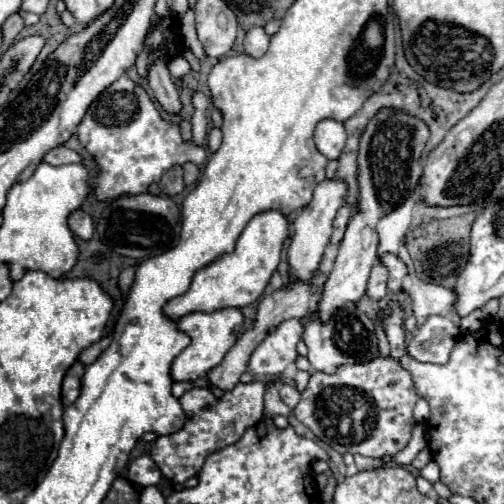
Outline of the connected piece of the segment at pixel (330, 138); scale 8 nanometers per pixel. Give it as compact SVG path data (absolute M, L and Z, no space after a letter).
M326 118L322 122L318 122L316 130L314 130L314 142L316 148L328 158L338 158L342 154L342 148L346 144L346 130L342 122L336 122L332 118Z

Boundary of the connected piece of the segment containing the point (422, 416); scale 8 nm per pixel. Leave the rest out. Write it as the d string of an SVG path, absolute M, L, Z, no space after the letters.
M419 398L414 408L414 419L417 423L427 421L430 416L430 408L428 401L424 398Z

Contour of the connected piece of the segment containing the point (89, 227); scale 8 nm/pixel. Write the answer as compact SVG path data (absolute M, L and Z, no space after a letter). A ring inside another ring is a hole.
M80 208L74 210L68 216L68 226L82 240L90 240L92 234L94 234L94 222L92 222L92 218L84 210L80 210Z

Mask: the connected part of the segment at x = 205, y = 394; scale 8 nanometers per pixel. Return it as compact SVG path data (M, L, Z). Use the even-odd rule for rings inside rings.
M258 378L258 380L252 380L248 384L238 382L232 390L224 392L224 396L219 397L219 399L205 388L195 387L185 392L179 398L179 401L188 422L184 424L184 428L180 432L174 432L174 434L168 434L168 436L158 436L152 450L150 450L150 456L156 462L156 466L160 468L162 476L172 484L184 484L188 478L200 474L204 460L214 450L238 442L242 438L244 430L254 426L262 418L262 414L264 414L264 392L266 392L268 382L270 382L268 378ZM224 424L234 426L234 432L224 436L222 434Z

